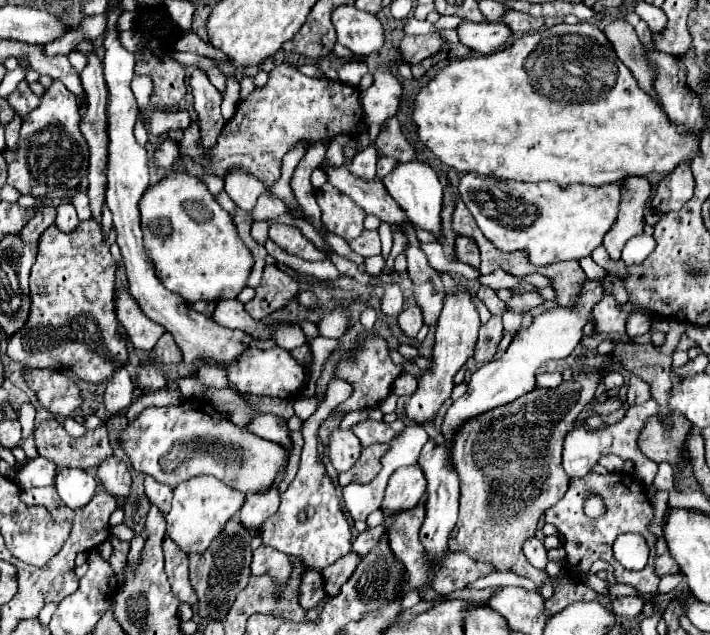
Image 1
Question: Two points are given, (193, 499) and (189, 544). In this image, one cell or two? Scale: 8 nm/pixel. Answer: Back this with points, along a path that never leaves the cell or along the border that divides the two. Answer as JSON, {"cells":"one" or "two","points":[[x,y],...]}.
{"cells":"one","points":[[194,522]]}

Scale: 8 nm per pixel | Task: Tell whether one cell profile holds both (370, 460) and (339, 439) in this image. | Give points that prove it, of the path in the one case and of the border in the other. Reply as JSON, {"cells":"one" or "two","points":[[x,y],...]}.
{"cells":"two","points":[[339,473],[347,472],[348,470],[351,470],[354,467],[354,464],[358,462],[360,456],[362,455],[363,447]]}

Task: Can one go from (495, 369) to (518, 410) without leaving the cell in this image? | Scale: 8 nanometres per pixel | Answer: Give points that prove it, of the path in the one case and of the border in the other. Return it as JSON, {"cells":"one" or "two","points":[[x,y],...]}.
{"cells":"two","points":[[451,453],[451,443],[458,433],[459,427],[465,426],[466,422],[477,418],[484,412],[505,406],[520,398]]}

